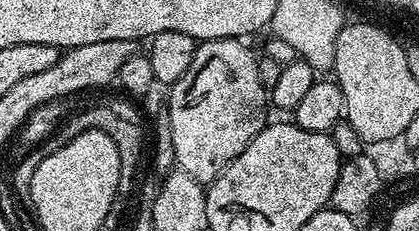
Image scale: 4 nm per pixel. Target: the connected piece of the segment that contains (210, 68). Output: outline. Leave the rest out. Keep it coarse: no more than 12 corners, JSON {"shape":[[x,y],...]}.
{"shape":[[207,39],[169,88],[173,162],[203,185],[267,126],[258,56]]}

